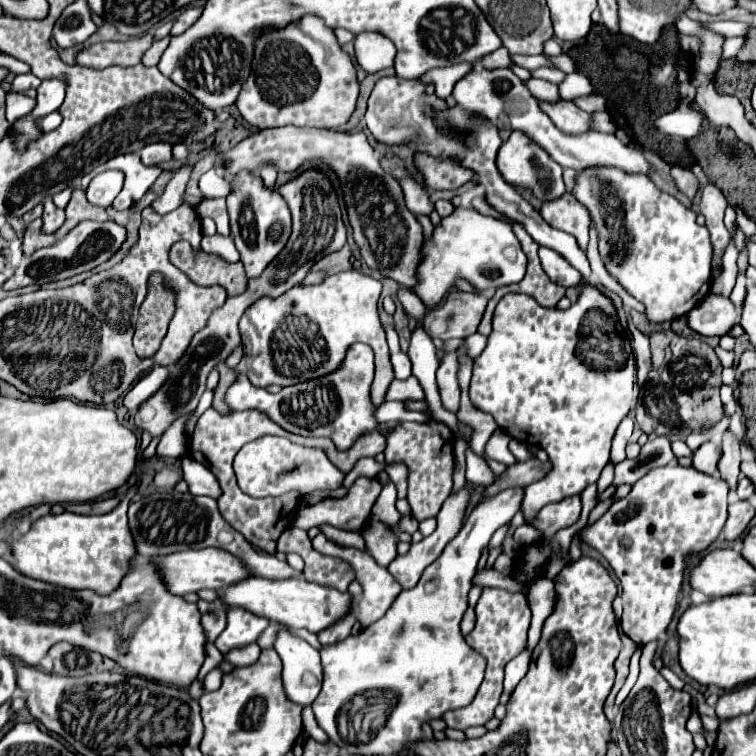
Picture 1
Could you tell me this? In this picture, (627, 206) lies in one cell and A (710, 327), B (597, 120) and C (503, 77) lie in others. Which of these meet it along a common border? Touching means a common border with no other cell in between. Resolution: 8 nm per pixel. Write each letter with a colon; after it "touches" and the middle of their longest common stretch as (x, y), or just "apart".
A: touches (697, 304)
B: apart
C: touches (615, 167)

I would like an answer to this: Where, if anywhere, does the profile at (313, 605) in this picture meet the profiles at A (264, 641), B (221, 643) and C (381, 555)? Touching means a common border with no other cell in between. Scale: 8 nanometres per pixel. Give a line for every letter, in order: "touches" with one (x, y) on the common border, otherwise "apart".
A: touches (280, 624)
B: touches (250, 612)
C: apart

